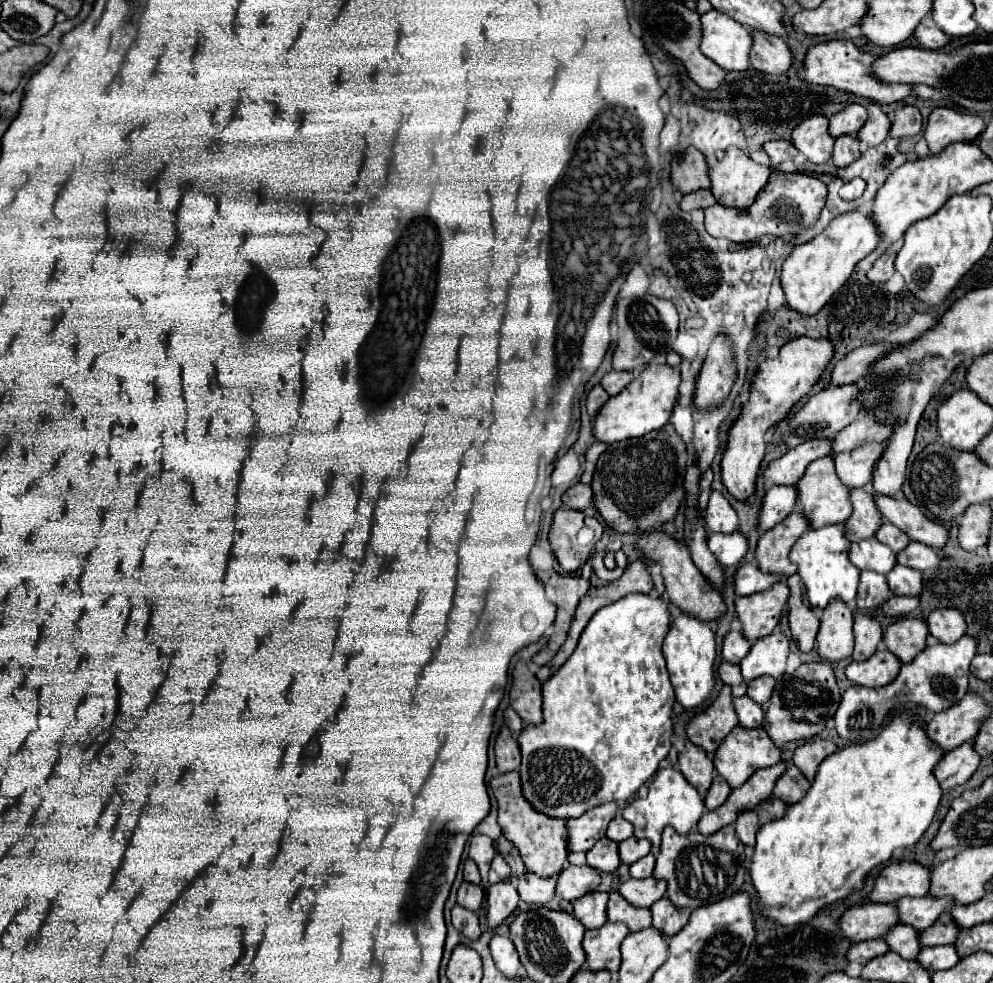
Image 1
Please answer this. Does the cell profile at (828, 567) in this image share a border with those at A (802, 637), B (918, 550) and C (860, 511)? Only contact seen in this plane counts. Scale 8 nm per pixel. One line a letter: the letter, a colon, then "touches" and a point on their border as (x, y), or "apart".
A: touches (804, 594)
B: apart
C: touches (845, 534)

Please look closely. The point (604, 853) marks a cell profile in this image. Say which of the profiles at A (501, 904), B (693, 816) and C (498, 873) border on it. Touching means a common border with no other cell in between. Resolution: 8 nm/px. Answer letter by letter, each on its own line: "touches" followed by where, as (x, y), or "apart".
A: apart
B: apart
C: apart

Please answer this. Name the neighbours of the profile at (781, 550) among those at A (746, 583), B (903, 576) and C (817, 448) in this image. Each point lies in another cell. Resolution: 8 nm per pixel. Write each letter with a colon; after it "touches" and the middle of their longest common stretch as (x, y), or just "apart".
A: touches (770, 572)
B: apart
C: apart

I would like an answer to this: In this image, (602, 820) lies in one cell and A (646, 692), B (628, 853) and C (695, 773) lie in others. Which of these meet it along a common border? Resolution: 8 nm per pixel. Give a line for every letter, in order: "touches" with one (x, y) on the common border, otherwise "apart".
A: touches (597, 805)
B: apart
C: apart

